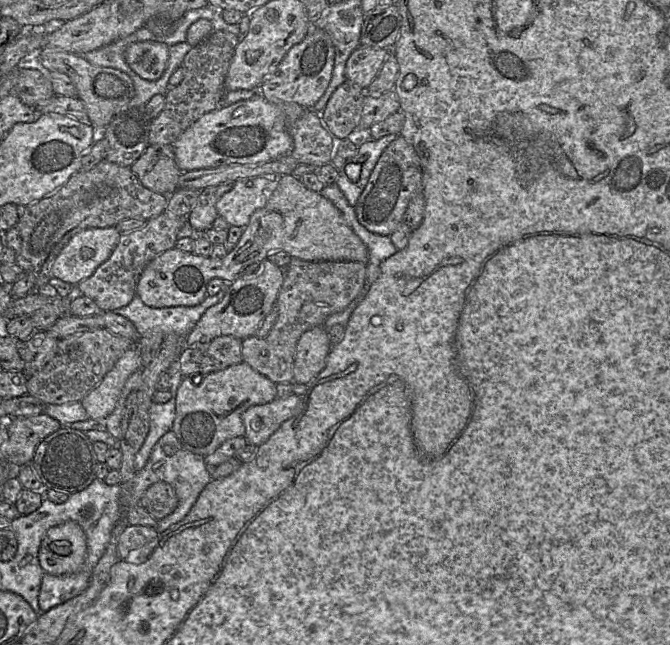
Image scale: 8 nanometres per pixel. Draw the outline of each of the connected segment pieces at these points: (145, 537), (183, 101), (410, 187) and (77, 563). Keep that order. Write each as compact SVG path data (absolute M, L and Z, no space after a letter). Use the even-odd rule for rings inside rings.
M126 525L118 541L120 560L131 563L144 562L155 549L158 536L155 528Z
M214 30L189 50L181 64L184 72L183 80L167 90L163 109L151 120L149 145L172 144L202 115L222 105L222 98L226 93L224 81L239 42L240 37L231 32Z
M399 135L381 154L366 187L354 206L358 222L368 231L390 236L405 221L412 197L422 193L422 168L414 147Z
M67 521L45 533L38 560L45 573L55 576L77 573L86 560L86 535L79 524Z

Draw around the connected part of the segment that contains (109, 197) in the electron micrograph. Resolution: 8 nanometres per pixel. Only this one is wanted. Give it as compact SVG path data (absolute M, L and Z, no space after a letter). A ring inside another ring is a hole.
M105 159L88 171L78 171L53 194L33 202L22 208L16 227L22 238L22 247L16 255L15 263L23 271L34 277L34 290L47 284L51 276L53 261L72 236L87 228L106 228L116 226L120 221L128 218L143 218L149 220L162 212L168 203L168 197L144 187L130 167L120 166Z

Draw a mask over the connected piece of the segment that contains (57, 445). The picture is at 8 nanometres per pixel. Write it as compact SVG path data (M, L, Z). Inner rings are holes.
M61 427L37 445L31 462L42 483L42 490L56 490L67 494L82 491L95 476L96 459L93 442L80 430Z

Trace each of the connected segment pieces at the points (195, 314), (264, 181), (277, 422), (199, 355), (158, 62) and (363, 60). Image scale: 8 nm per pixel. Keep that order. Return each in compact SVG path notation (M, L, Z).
M225 283L217 294L206 296L200 304L195 306L154 308L144 304L136 294L128 305L117 308L113 312L129 319L135 325L138 338L149 332L186 338L203 313L223 299L228 285Z
M255 176L236 180L232 188L224 193L216 202L216 211L231 226L245 228L250 216L258 209L263 208L277 188L280 176Z
M291 394L286 398L275 398L266 404L250 406L242 414L247 444L258 447L266 442L284 421L295 414L300 400L298 395Z
M222 335L203 344L184 347L178 361L183 376L220 371L242 362L242 340Z
M157 40L133 42L125 51L125 60L141 78L157 80L165 71L170 46Z
M359 46L346 62L346 79L363 90L367 90L370 83L379 73L391 49Z

